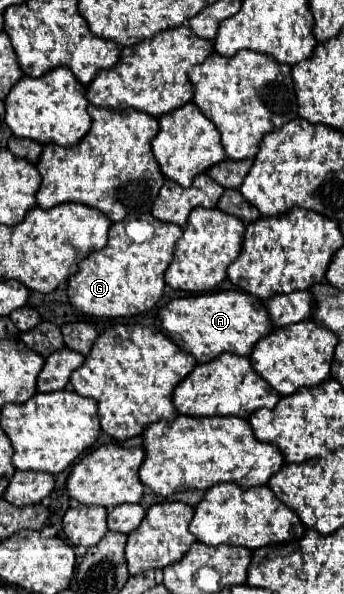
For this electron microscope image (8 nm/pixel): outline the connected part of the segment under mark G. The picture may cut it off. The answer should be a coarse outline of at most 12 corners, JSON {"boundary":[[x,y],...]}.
{"boundary":[[114,223],[108,245],[68,279],[70,303],[132,317],[164,295],[182,227],[134,243]]}

